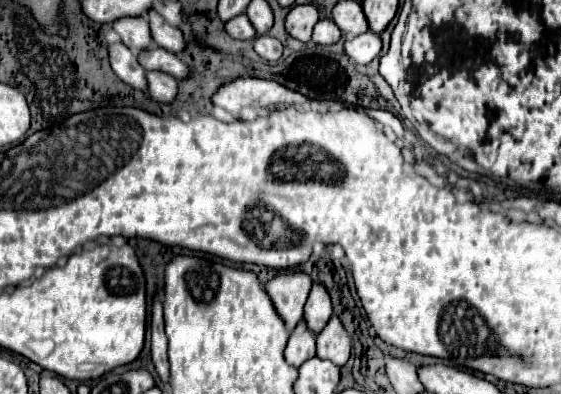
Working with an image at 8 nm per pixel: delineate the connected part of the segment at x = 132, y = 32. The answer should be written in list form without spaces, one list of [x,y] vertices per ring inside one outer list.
[[[123,17],[113,23],[115,33],[131,51],[145,51],[151,47],[151,29],[147,17]]]

